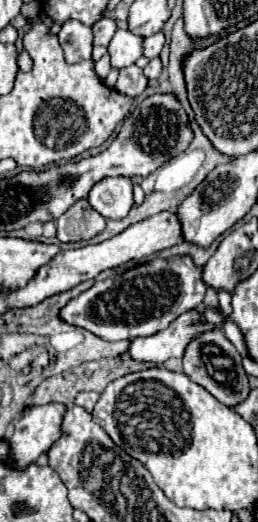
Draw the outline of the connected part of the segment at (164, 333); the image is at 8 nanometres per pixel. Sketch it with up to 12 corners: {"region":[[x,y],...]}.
{"region":[[218,310],[178,316],[166,330],[134,338],[124,358],[164,364],[182,358],[198,332],[222,326]]}

